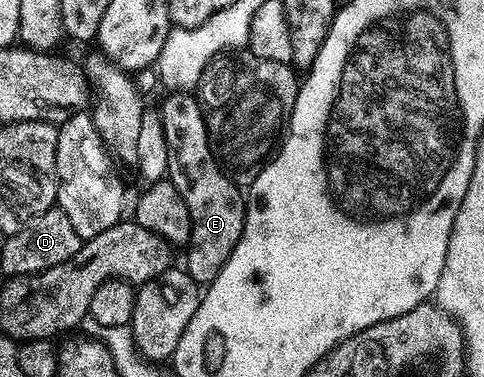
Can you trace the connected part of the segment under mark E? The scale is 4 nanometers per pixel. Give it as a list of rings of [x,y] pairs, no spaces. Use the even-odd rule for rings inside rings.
[[[171,91],[165,95],[167,96],[164,97],[163,104],[157,107],[157,116],[160,126],[163,127],[167,146],[166,178],[177,189],[177,193],[181,193],[191,218],[191,242],[185,247],[185,252],[187,251],[185,270],[189,277],[193,277],[195,283],[206,285],[214,281],[217,273],[221,273],[225,261],[229,261],[237,241],[243,236],[243,226],[247,216],[245,195],[211,155],[211,146],[207,140],[207,126],[203,120],[203,109],[199,106],[198,98],[186,91]]]

